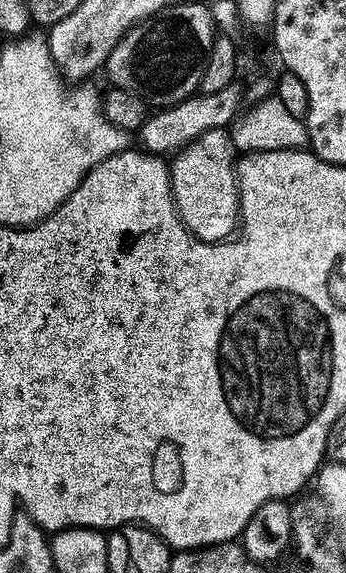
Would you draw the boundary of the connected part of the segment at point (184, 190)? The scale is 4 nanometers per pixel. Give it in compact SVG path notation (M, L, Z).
M227 129L207 130L193 142L181 146L171 159L172 199L176 212L188 233L202 242L231 239L237 229L240 196L238 170L234 158L232 162L232 154L234 155L232 135Z

